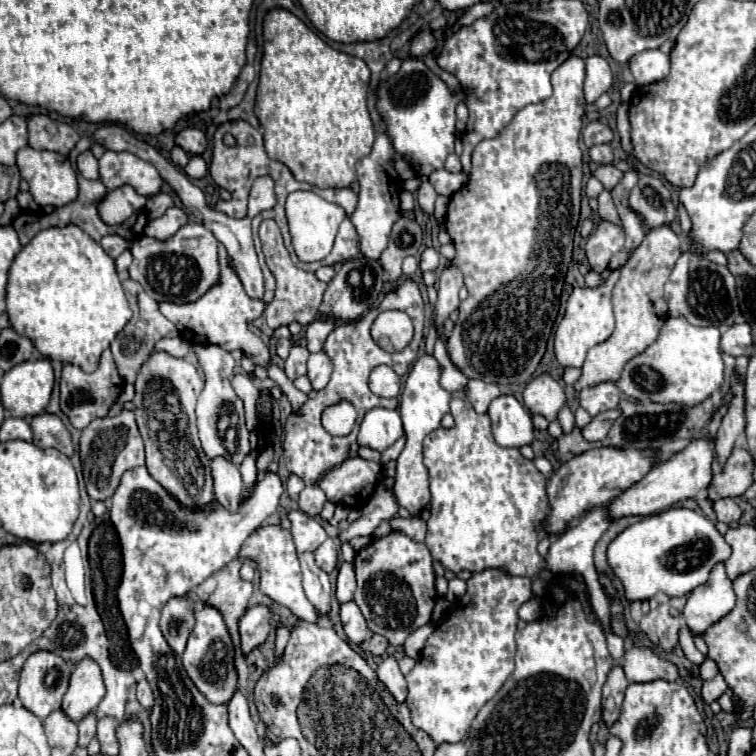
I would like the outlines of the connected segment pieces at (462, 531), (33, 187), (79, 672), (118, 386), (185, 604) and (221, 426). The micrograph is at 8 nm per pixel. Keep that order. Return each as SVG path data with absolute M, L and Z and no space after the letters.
M441 327L433 355L443 367L441 385L455 393L451 399L455 427L439 427L423 443L431 483L431 517L427 521L425 543L433 559L441 561L449 571L467 569L475 573L487 567L499 567L511 575L537 577L547 567L545 557L537 553L537 543L547 537L543 531L547 477L519 449L503 449L495 443L491 419L475 413L465 399L469 379L449 361Z
M25 147L17 153L17 167L21 171L21 177L29 183L29 191L37 205L63 207L63 205L75 201L75 195L79 193L77 175L65 155L57 155L53 151L35 151L31 147Z
M83 659L71 673L69 689L63 697L63 711L69 719L79 723L85 715L93 713L105 697L105 685L101 679L101 669L95 661Z
M105 349L99 361L99 369L93 373L85 373L83 369L75 365L65 365L61 375L61 411L69 417L71 425L75 429L85 429L93 419L105 417L109 407L117 401L119 393L123 389L123 379L117 373L115 361L111 357L111 351Z
M187 597L169 599L161 611L161 631L175 653L183 653L187 637L195 627L193 605Z
M195 345L195 353L205 371L205 389L201 391L197 403L197 425L203 451L209 459L223 455L223 459L231 459L231 463L243 463L243 459L249 455L249 429L245 427L243 401L235 395L229 381L235 359L229 351L215 345Z

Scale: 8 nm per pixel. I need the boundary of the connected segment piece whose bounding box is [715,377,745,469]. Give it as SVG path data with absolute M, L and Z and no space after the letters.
M731 377L731 387L733 387L733 401L729 405L727 415L721 421L721 427L717 431L717 439L715 439L715 451L717 451L717 463L719 469L723 469L723 463L729 459L735 441L739 437L739 433L745 431L745 399L743 399L743 383L735 377Z

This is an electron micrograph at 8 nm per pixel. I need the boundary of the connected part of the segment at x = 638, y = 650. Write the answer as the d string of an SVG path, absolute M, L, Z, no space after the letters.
M631 647L625 653L625 675L629 681L653 681L653 679L667 679L667 681L675 681L677 669L673 669L673 663L665 661L663 657L657 657L657 653L653 653L651 649L643 649L643 647Z

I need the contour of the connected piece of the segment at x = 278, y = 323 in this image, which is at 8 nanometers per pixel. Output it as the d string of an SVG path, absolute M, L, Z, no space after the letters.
M263 219L261 227L259 227L259 239L263 243L263 253L265 253L265 261L269 265L269 269L273 271L275 279L277 279L277 291L275 291L275 299L267 305L265 309L265 319L267 325L271 329L279 329L283 325L291 325L293 321L299 325L309 325L315 317L317 317L317 309L323 297L323 291L327 289L327 283L319 281L315 277L315 273L307 273L303 269L297 269L285 249L281 231L277 227L277 223L273 219Z

